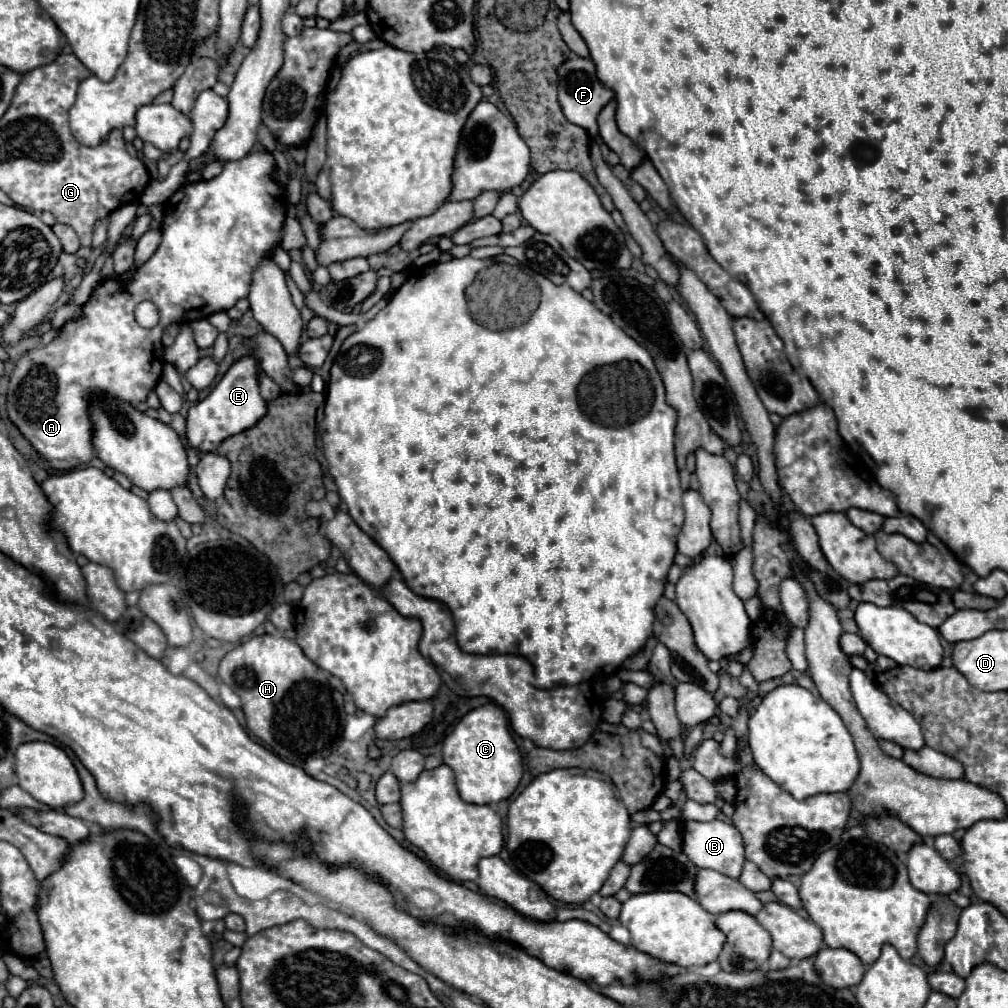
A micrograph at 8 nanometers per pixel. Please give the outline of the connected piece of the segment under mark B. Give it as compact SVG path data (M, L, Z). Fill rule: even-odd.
M713 819L709 823L685 821L683 823L683 853L699 869L713 869L733 879L741 875L741 867L745 863L745 849L741 841L741 833L731 823L725 823L721 819Z

